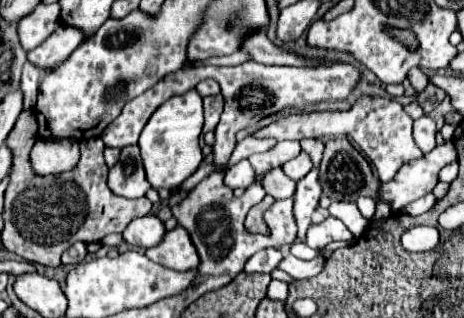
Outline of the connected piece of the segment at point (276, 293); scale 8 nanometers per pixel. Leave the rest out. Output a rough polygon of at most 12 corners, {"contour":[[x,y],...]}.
{"contour":[[273,279],[267,291],[269,299],[285,301],[289,283]]}

